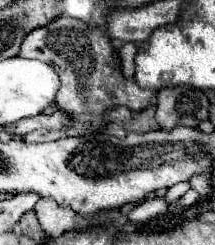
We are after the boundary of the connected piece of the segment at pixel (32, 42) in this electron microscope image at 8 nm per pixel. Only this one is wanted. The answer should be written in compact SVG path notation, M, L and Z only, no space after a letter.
M57 18L47 26L31 30L21 40L19 56L49 62L59 72L63 84L57 92L57 106L67 114L73 114L75 118L75 128L67 132L33 130L21 136L27 142L49 142L63 136L83 136L89 132L97 132L105 126L101 114L113 106L127 106L131 110L145 110L147 106L151 106L153 92L139 88L135 80L125 80L123 74L115 70L115 48L111 46L111 40L95 28L87 28L87 24L81 20Z

